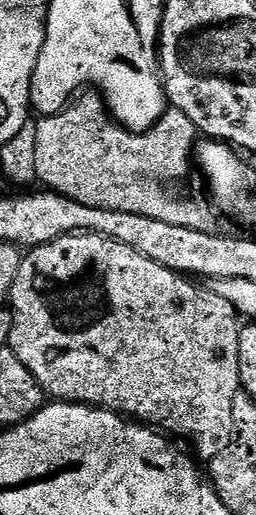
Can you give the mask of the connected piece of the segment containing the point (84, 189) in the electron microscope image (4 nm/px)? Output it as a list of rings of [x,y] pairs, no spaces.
[[[84,91],[60,112],[41,116],[35,124],[34,169],[37,172],[36,181],[44,184],[41,186],[45,190],[60,193],[66,199],[74,199],[74,203],[83,203],[85,207],[146,215],[146,219],[158,219],[174,227],[190,227],[194,231],[202,231],[211,226],[213,206],[209,202],[208,206],[200,197],[187,197],[180,186],[180,181],[186,180],[188,172],[194,169],[194,150],[198,144],[194,123],[190,123],[189,117],[182,111],[169,107],[165,109],[162,119],[158,119],[158,123],[154,123],[144,133],[137,133],[109,113],[99,92]]]

